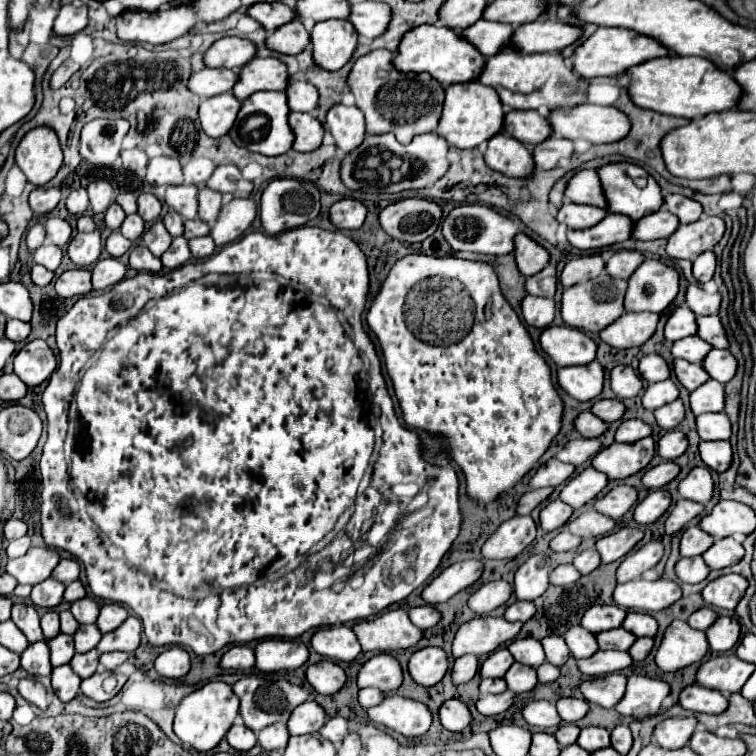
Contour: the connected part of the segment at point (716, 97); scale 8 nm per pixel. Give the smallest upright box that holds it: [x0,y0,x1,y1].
[624,55,740,119]

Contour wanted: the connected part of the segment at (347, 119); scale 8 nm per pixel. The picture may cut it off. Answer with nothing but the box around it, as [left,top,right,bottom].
[326,103,366,153]

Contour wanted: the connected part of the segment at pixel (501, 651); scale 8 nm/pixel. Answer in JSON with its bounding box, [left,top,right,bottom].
[480,647,514,677]

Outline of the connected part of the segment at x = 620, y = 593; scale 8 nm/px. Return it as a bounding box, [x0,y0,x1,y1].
[614,568,682,613]

